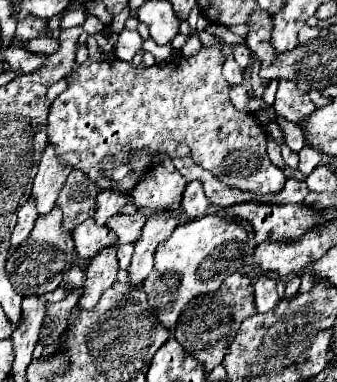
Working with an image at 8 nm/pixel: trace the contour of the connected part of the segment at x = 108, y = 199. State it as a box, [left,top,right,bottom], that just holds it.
[94,191,134,223]

